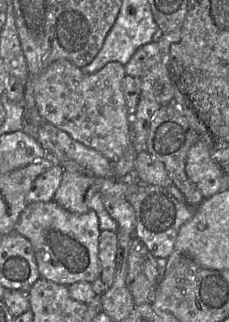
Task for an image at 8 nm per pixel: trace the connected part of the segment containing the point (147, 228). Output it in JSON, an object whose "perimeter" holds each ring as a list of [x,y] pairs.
{"perimeter":[[[140,181],[138,187],[137,191],[126,195],[126,199],[132,204],[135,212],[134,236],[147,246],[155,258],[168,258],[174,251],[180,227],[193,217],[196,207],[176,199],[168,187],[149,185]]]}

